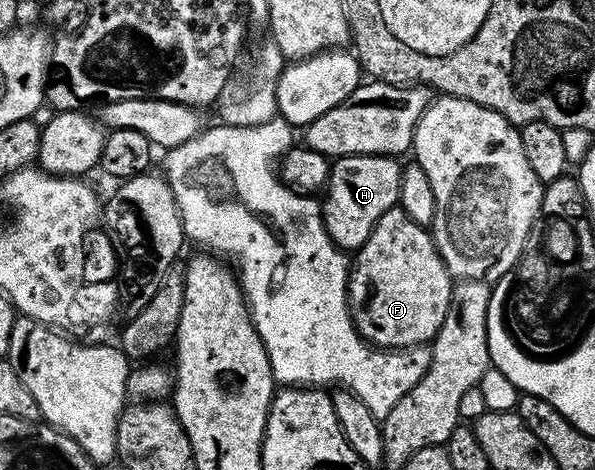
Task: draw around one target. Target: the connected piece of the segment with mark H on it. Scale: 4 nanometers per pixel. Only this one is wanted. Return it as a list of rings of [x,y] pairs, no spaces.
[[[354,153],[335,158],[328,170],[328,184],[322,193],[324,226],[330,239],[345,251],[355,251],[370,239],[370,231],[386,215],[397,208],[400,200],[401,162],[395,156],[379,157],[373,153]]]

